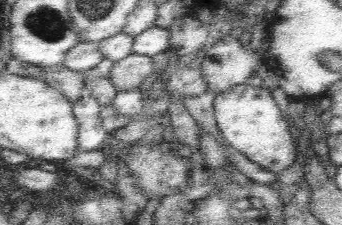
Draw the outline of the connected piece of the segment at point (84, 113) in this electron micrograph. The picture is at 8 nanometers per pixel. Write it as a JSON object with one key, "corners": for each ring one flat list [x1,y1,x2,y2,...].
{"corners":[[84,95,79,101,73,103,72,110,78,123,78,149,83,151,105,150,109,132,101,122,99,107,99,102,89,95]]}

